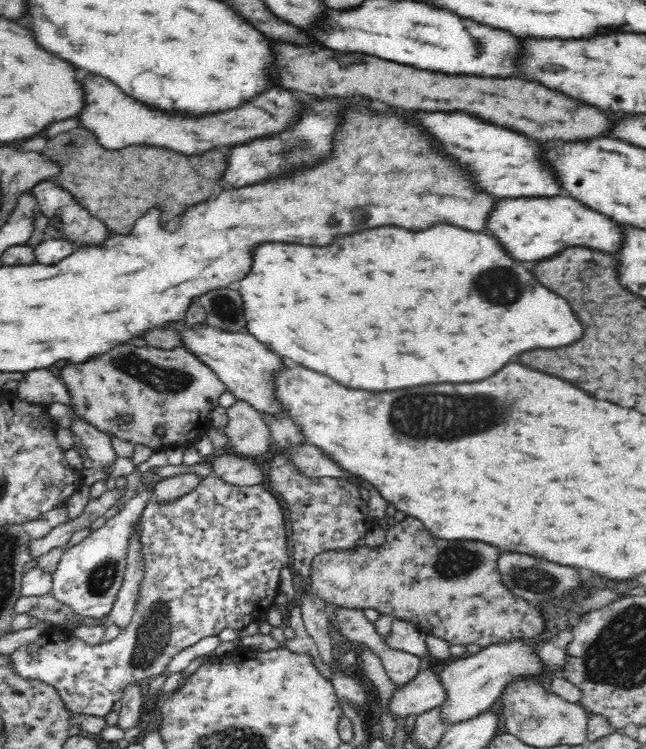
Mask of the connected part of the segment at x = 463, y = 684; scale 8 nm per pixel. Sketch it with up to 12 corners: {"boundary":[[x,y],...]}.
{"boundary":[[520,641],[446,664],[436,683],[447,728],[493,709],[543,664]]}

